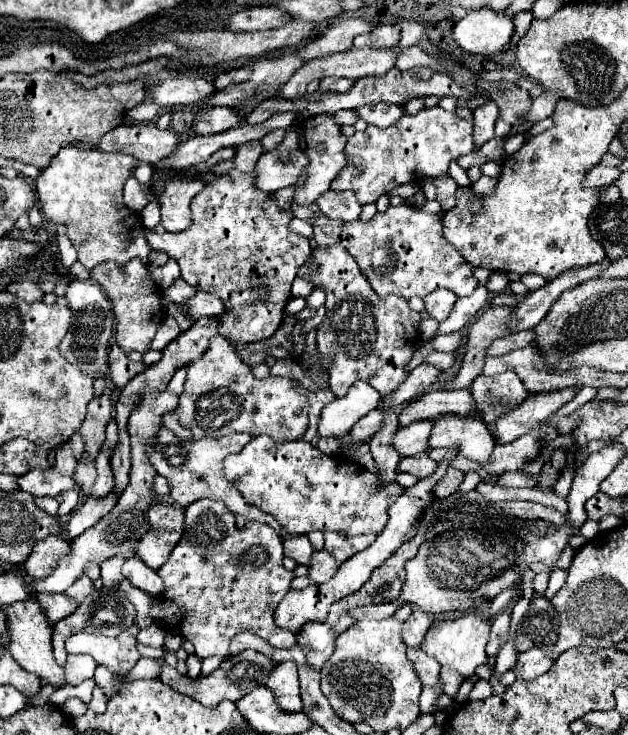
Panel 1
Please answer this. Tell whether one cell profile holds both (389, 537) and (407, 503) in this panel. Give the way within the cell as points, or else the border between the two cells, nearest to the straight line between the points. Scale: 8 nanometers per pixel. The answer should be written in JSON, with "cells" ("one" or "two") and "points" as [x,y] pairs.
{"cells":"one","points":[[398,520]]}

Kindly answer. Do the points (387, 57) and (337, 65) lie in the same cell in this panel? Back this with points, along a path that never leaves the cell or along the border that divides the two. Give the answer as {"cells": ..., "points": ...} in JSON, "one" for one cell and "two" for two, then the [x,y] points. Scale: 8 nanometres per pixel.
{"cells":"one","points":[[362,59]]}

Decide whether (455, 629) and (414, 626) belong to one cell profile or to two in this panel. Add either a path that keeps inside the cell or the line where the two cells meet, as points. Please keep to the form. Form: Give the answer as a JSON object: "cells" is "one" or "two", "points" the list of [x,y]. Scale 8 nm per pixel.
{"cells":"two","points":[[420,647],[428,630],[436,622],[457,620],[466,612]]}

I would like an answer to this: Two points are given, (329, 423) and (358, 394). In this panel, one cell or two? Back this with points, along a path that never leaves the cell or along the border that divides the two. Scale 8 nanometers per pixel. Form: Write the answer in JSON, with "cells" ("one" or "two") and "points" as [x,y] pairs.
{"cells":"one","points":[[342,407]]}

